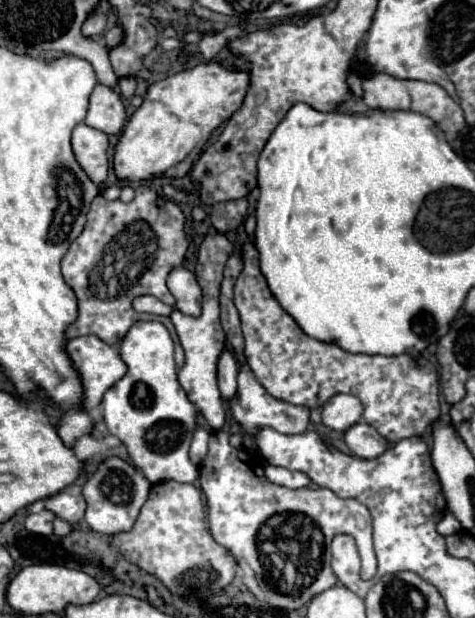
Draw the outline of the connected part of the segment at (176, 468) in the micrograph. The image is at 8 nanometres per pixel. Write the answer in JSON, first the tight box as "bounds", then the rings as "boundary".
{"bounds":[102,322,198,484],"boundary":[[[136,322],[128,334],[118,344],[120,358],[128,366],[126,374],[106,390],[102,400],[102,418],[108,426],[108,432],[118,436],[126,448],[134,464],[144,472],[144,476],[156,484],[162,480],[176,480],[176,482],[194,482],[198,478],[198,468],[188,460],[188,448],[192,442],[192,432],[196,426],[196,408],[186,398],[186,392],[176,380],[176,362],[174,362],[174,342],[170,332],[160,322]]]}

